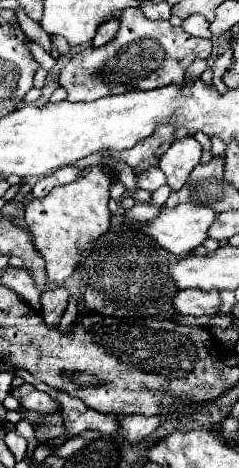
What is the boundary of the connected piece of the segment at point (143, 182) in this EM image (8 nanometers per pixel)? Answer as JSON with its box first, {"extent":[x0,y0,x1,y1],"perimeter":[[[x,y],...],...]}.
{"extent":[138,168,166,192],"perimeter":[[[150,168],[148,172],[144,172],[142,176],[138,176],[138,188],[142,190],[148,190],[148,192],[154,192],[156,188],[164,186],[166,184],[166,176],[160,168]]]}

